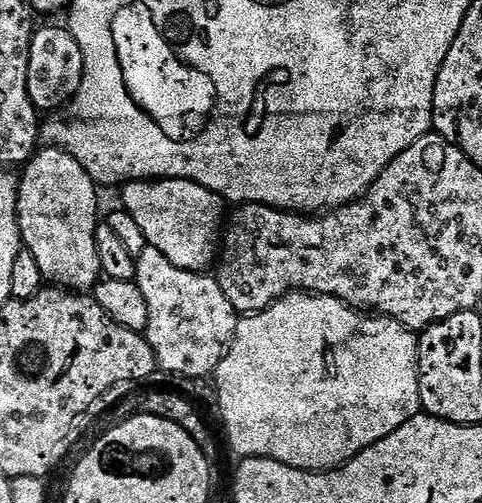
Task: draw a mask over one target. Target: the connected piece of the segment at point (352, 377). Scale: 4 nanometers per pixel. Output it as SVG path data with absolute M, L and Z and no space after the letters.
M297 291L283 296L265 312L245 315L237 323L232 345L228 347L228 352L214 373L214 385L220 396L218 412L219 415L228 416L228 444L240 458L261 456L307 472L328 472L332 468L340 468L347 460L352 460L359 452L366 450L366 446L374 446L374 442L386 438L388 432L398 430L402 422L410 422L410 418L421 415L418 390L419 357L417 333L389 316L365 314L333 296L318 296Z

